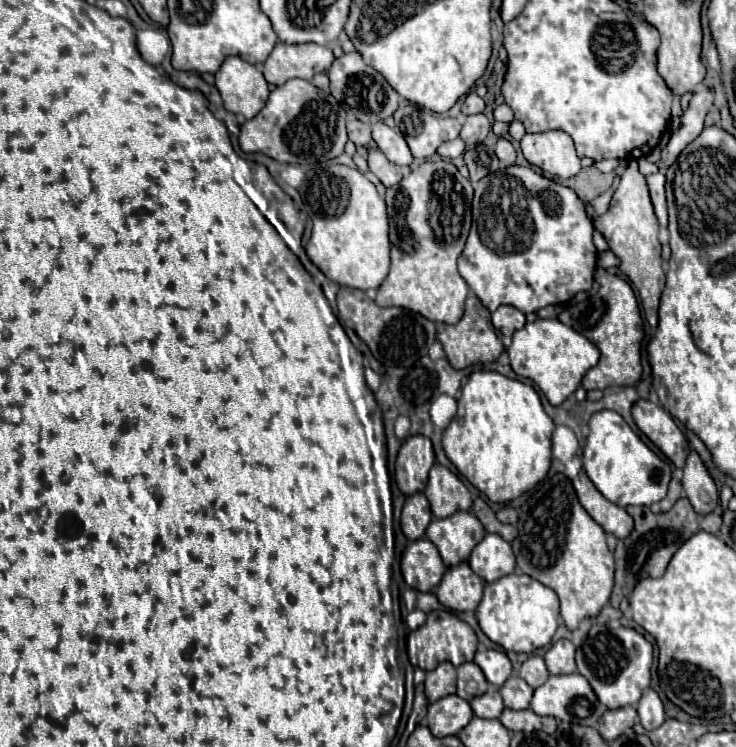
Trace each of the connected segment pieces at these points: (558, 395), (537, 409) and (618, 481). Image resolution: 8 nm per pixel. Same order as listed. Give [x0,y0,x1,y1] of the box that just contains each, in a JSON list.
[[508,320,600,404],[442,370,554,504],[582,410,672,508]]

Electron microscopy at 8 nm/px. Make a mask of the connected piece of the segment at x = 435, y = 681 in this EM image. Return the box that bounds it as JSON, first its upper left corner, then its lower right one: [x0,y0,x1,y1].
[426,662,456,702]

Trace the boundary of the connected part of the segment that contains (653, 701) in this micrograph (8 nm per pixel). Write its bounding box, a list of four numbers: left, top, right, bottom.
[638,688,666,730]

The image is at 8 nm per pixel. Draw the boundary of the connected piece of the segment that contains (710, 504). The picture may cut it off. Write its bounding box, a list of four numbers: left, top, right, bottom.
[682,450,720,514]

